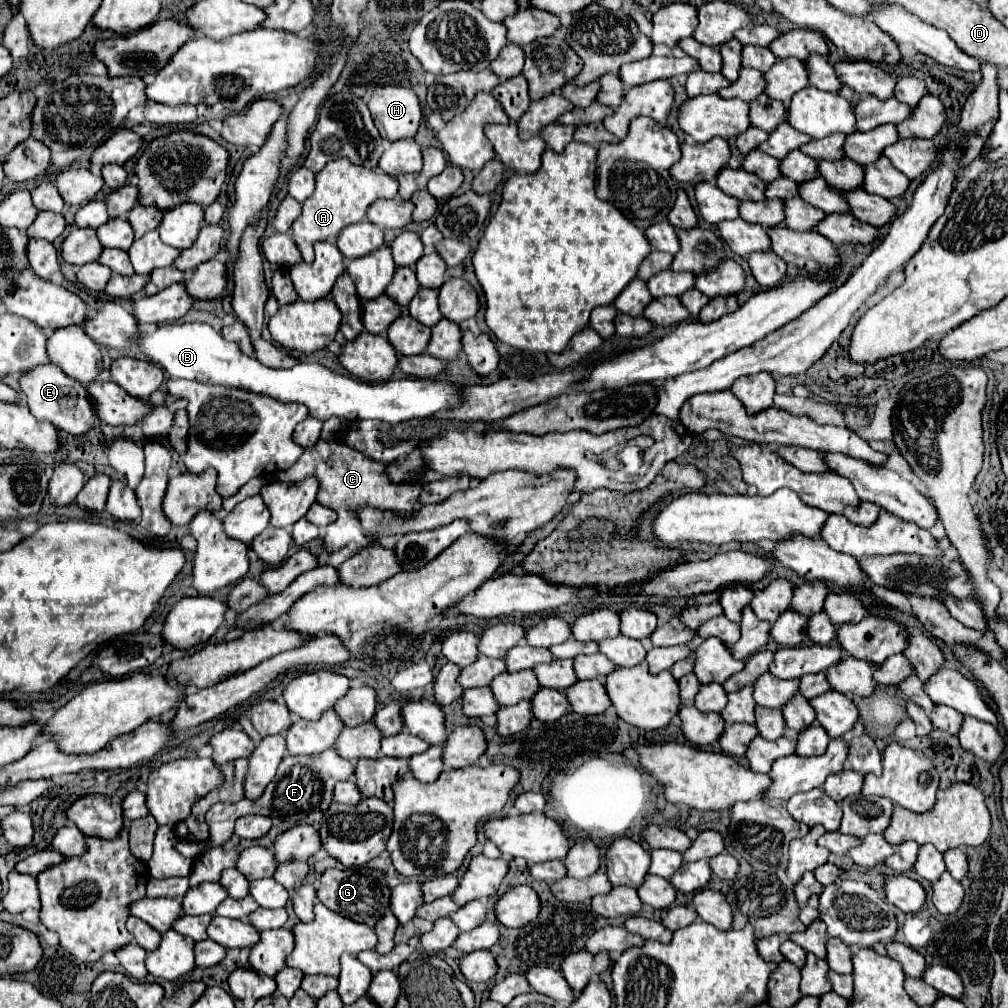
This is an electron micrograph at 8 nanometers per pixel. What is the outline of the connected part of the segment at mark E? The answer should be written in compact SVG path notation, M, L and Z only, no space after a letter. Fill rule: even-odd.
M55 364L37 366L29 372L25 372L21 376L21 392L25 394L29 410L35 418L39 418L41 422L51 422L55 428L59 428L63 432L69 432L73 436L83 436L83 434L95 430L99 424L99 420L93 412L93 404L87 398L85 386L81 382L75 382L67 374L63 374L63 370L59 370L59 366L55 366Z

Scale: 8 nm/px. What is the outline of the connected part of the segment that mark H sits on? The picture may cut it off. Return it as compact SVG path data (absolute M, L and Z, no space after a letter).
M377 86L367 106L383 138L415 138L423 114L421 104L411 88Z

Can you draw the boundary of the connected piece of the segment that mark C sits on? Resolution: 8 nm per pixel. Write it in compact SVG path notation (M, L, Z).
M321 436L319 444L311 450L305 450L301 458L285 472L279 472L277 478L285 482L299 482L307 476L315 476L319 482L317 502L333 508L337 512L337 520L325 528L325 548L327 552L341 550L347 542L357 542L359 546L367 546L371 540L363 536L363 528L359 518L355 516L355 508L363 506L379 506L383 510L397 510L401 514L409 514L415 510L421 486L417 484L393 484L385 474L385 464L375 462L357 450L335 442L329 436Z

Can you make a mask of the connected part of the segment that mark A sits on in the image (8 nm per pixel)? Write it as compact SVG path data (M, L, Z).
M347 158L327 162L327 166L317 174L317 186L315 186L313 196L303 202L303 214L297 218L297 222L291 228L293 240L299 246L303 260L311 264L315 260L315 252L313 252L315 242L331 240L339 236L339 232L345 226L365 220L365 214L371 202L379 198L395 198L397 190L399 190L397 180L389 178L387 174L379 170L355 166Z

